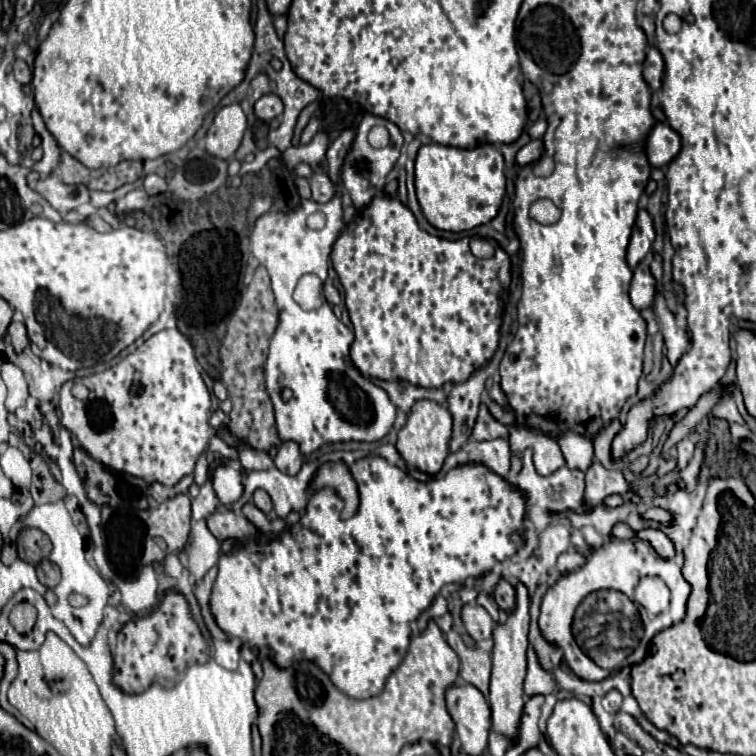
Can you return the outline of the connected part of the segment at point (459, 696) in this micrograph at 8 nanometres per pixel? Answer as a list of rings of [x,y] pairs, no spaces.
[[[454,685],[446,691],[446,705],[456,723],[462,751],[468,755],[484,755],[492,727],[492,711],[484,695],[472,685]]]

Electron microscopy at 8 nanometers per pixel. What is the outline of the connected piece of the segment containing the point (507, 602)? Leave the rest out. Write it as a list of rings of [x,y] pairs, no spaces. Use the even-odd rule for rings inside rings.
[[[504,579],[498,581],[498,585],[494,587],[494,601],[500,609],[512,611],[514,609],[514,587]]]

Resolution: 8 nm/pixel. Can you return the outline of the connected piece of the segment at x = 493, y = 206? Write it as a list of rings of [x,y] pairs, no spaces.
[[[422,145],[416,157],[416,193],[424,217],[442,231],[470,231],[490,223],[502,205],[506,193],[504,157],[494,145],[458,149],[444,145]]]

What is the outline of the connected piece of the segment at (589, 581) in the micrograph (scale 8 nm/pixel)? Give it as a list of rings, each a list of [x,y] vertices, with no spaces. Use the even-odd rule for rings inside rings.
[[[638,537],[628,539],[628,541],[620,541],[620,539],[612,539],[608,543],[604,543],[602,547],[598,547],[588,559],[586,565],[582,565],[576,571],[570,573],[562,573],[560,579],[546,591],[544,599],[542,599],[542,611],[540,611],[540,631],[544,635],[544,639],[562,649],[564,653],[564,663],[580,677],[586,681],[602,681],[606,677],[606,669],[598,667],[590,657],[586,657],[582,653],[582,649],[576,645],[574,635],[572,635],[572,617],[576,607],[582,603],[582,599],[594,591],[600,589],[620,589],[626,597],[630,597],[634,601],[634,587],[638,583],[638,579],[642,575],[658,575],[658,577],[668,577],[668,587],[672,591],[672,603],[670,609],[666,613],[660,613],[658,617],[650,617],[644,615],[644,639],[640,641],[640,645],[636,647],[634,653],[634,663],[640,663],[650,647],[650,641],[656,633],[668,629],[670,625],[676,625],[678,621],[682,621],[684,613],[686,613],[686,601],[690,595],[690,585],[686,583],[686,579],[680,573],[680,567],[670,561],[670,559],[662,559],[656,555],[656,551],[646,543],[640,541]]]

